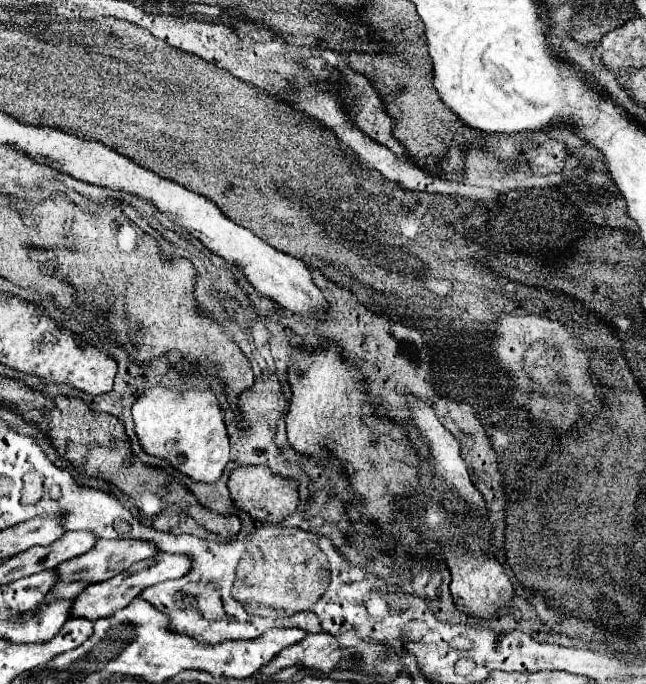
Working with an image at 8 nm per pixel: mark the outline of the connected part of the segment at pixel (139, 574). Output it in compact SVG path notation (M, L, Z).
M158 552L154 558L146 558L140 560L136 564L132 564L128 570L120 572L118 576L104 580L104 582L96 582L90 584L84 592L80 592L74 600L74 608L72 608L72 616L78 618L88 618L88 620L96 620L108 614L114 614L116 610L128 606L136 596L140 596L140 592L152 584L164 582L164 580L178 580L184 574L188 574L192 568L192 558L188 554L168 554L168 552Z

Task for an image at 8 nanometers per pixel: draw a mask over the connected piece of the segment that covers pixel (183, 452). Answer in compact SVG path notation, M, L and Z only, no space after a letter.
M162 384L152 386L146 392L142 392L140 400L132 406L132 418L134 418L134 426L140 438L140 444L148 454L166 458L174 468L188 474L196 482L212 484L222 476L222 470L226 468L230 460L230 436L228 436L226 422L224 422L224 410L212 388L182 390L176 394L176 390L170 390Z

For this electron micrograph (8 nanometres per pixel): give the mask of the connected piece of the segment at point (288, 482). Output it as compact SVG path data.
M238 466L228 478L228 490L230 490L236 506L246 510L250 514L250 518L268 522L268 524L276 524L276 522L288 518L296 510L296 506L300 502L298 486L300 486L298 480L274 474L274 472L270 472L268 466Z

